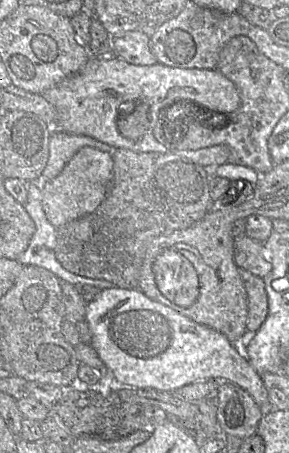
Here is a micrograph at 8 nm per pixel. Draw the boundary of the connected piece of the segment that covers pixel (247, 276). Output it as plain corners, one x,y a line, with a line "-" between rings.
238,268
247,293
248,320
246,328
257,332
268,315
268,300
263,278
253,275
249,271

